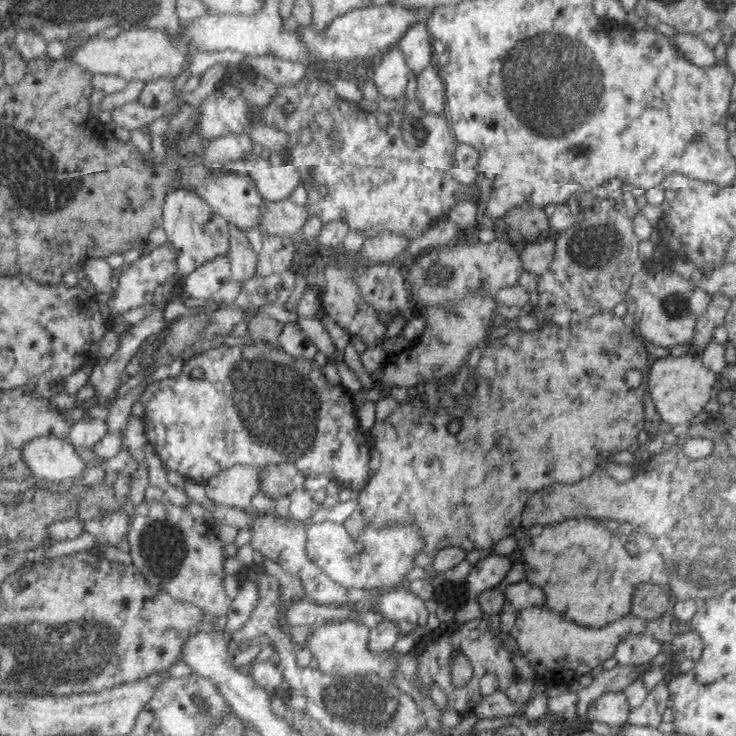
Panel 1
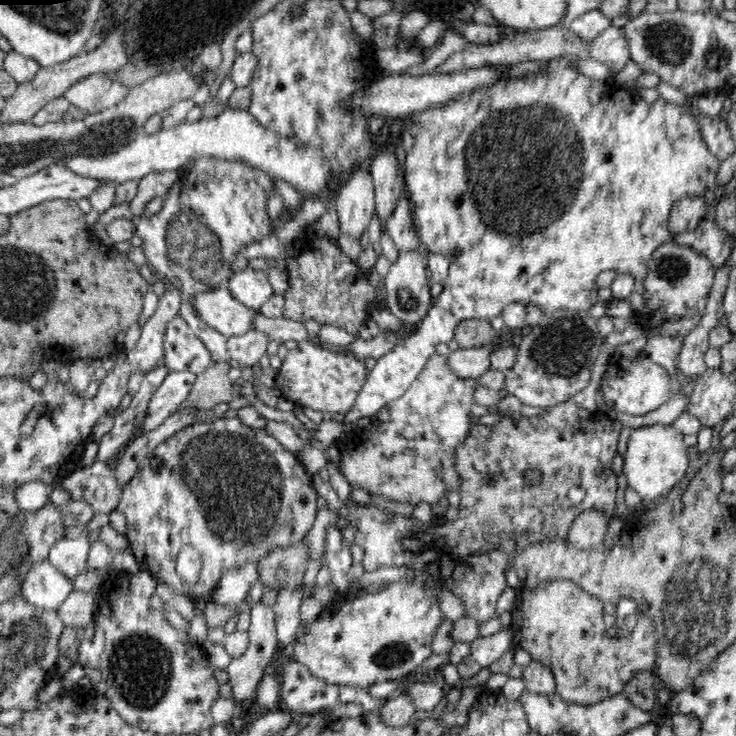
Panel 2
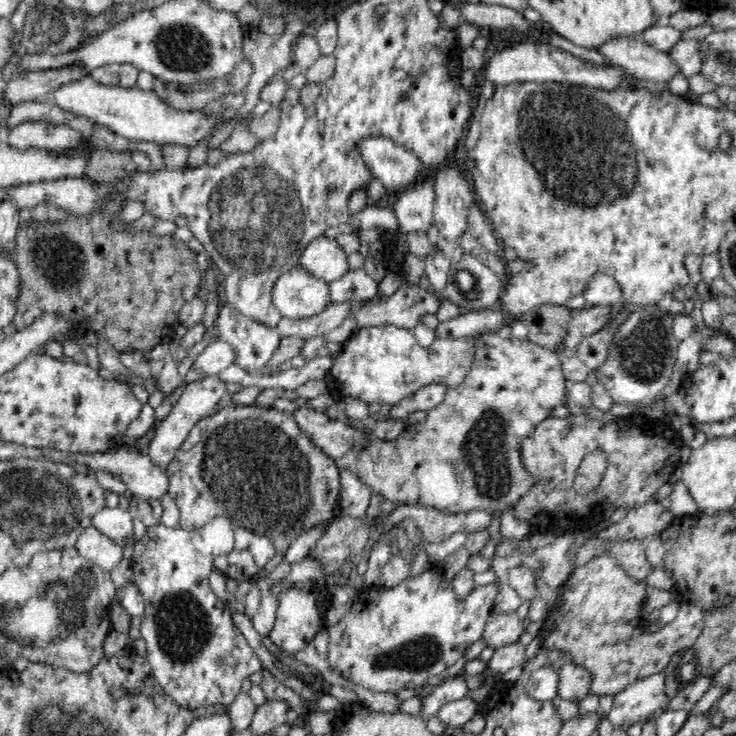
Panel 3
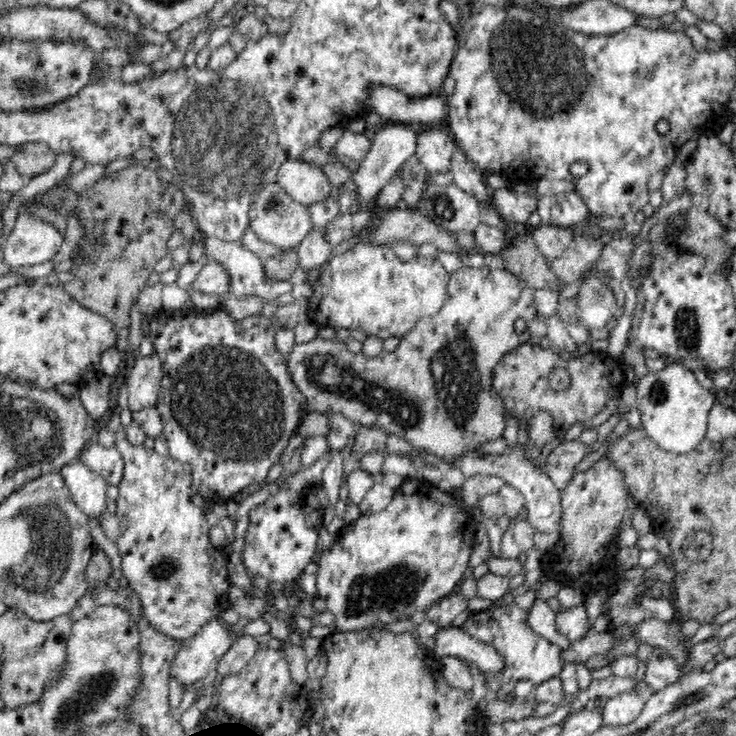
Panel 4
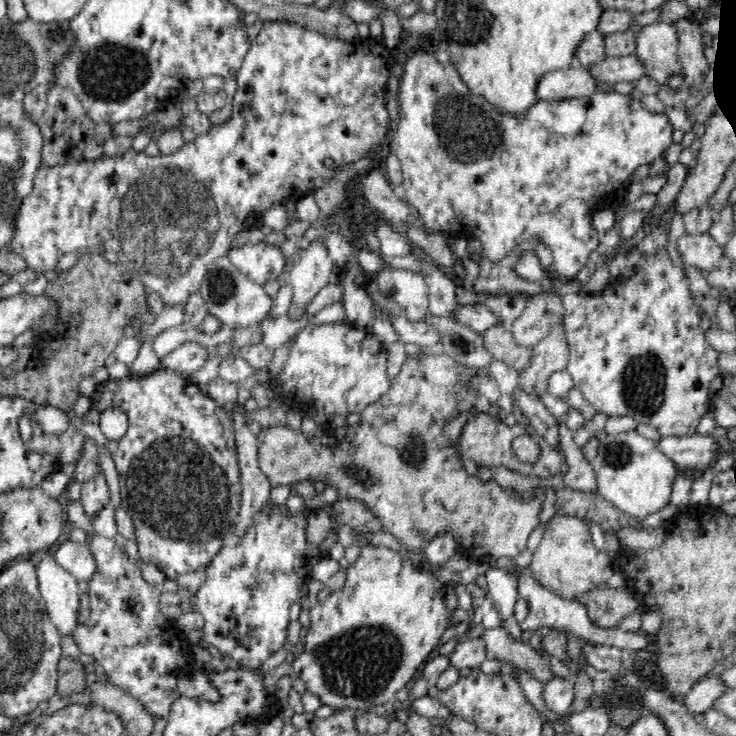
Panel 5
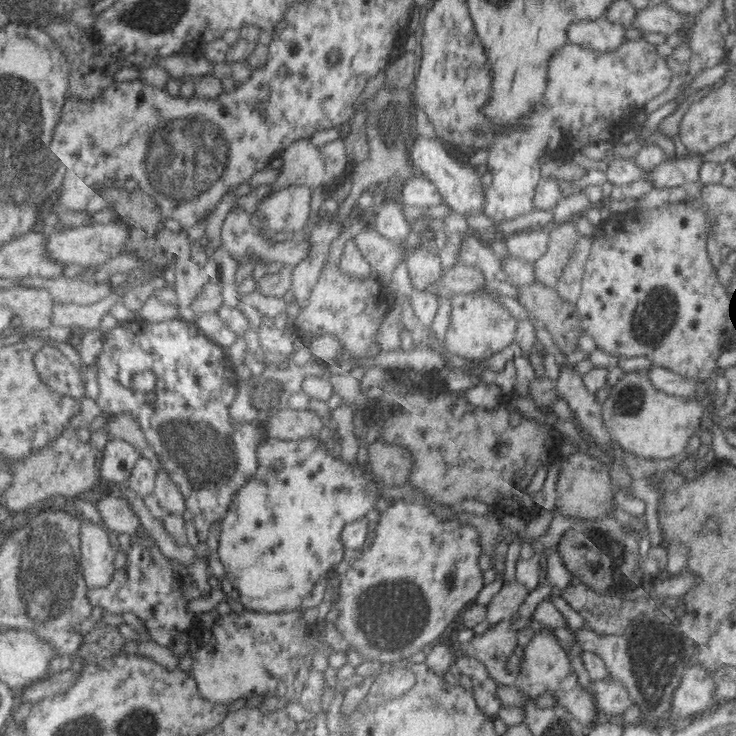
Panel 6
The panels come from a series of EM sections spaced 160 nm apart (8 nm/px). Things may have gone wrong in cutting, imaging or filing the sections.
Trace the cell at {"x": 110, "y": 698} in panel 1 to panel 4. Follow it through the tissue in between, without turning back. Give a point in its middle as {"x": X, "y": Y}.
{"x": 202, "y": 654}

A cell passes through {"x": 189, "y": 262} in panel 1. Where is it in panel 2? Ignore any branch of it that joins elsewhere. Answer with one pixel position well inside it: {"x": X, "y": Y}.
{"x": 185, "y": 351}

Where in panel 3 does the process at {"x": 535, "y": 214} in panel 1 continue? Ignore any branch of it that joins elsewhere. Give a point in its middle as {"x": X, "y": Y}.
{"x": 548, "y": 322}

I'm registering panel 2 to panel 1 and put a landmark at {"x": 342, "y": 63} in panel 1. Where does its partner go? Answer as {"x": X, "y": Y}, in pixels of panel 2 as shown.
{"x": 309, "y": 159}

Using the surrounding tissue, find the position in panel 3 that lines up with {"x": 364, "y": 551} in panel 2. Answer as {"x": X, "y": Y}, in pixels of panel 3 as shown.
{"x": 396, "y": 550}

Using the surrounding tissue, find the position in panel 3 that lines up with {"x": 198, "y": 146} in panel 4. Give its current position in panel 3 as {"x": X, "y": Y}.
{"x": 230, "y": 224}

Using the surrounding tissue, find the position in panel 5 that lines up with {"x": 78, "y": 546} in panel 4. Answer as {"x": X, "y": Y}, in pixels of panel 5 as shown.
{"x": 43, "y": 638}

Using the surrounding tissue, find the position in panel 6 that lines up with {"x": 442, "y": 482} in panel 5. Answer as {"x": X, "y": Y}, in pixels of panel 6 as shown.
{"x": 449, "y": 426}

